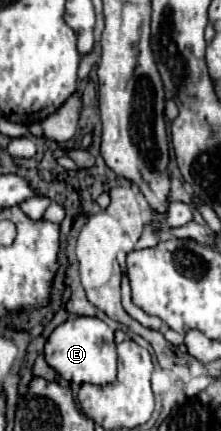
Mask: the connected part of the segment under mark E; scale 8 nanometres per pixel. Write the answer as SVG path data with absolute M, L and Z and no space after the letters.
M71 317L63 325L55 327L51 337L45 345L45 359L47 363L69 383L95 383L107 385L117 377L117 351L115 351L115 337L113 329L97 319L97 317Z

